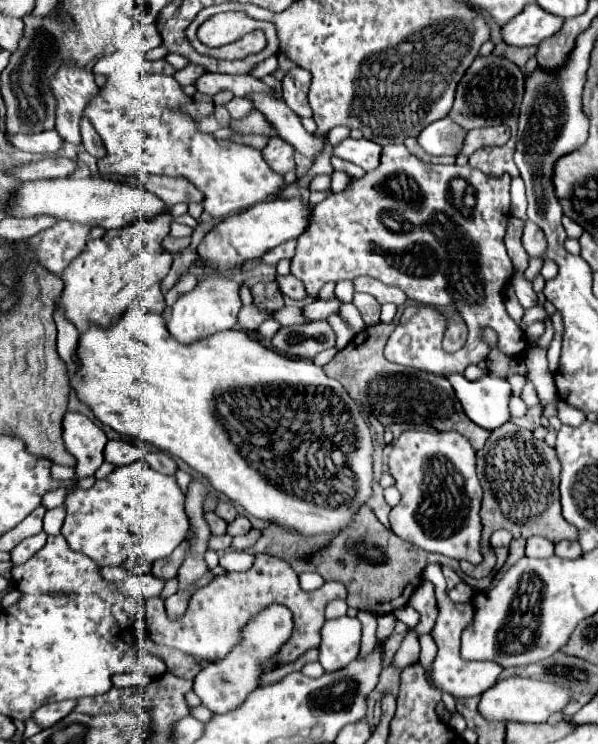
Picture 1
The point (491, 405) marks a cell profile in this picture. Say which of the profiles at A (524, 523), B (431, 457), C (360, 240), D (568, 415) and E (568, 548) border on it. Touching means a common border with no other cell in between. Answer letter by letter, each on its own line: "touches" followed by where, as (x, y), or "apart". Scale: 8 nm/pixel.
A: touches (501, 425)
B: apart
C: touches (455, 372)
D: apart
E: apart

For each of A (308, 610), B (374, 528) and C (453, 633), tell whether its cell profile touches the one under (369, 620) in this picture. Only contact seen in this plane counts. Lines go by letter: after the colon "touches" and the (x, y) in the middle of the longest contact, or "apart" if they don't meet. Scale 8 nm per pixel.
A: apart
B: touches (368, 611)
C: apart

